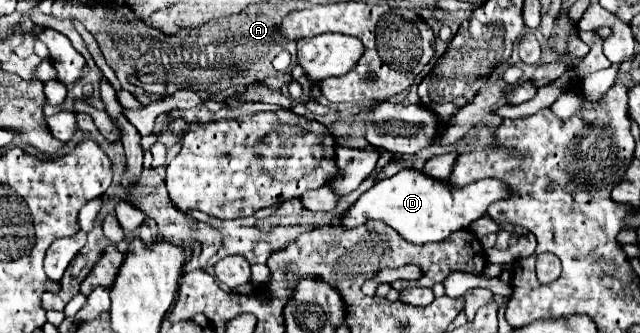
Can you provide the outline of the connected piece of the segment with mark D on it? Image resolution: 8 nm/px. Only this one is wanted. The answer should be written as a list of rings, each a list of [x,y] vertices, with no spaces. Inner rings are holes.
[[[405,168],[363,192],[359,200],[341,216],[341,222],[347,228],[355,228],[365,220],[383,220],[405,240],[413,244],[427,244],[445,240],[453,232],[469,228],[469,224],[481,218],[493,202],[509,196],[511,186],[497,178],[483,178],[467,186],[449,186],[445,180],[437,180],[415,168]]]

